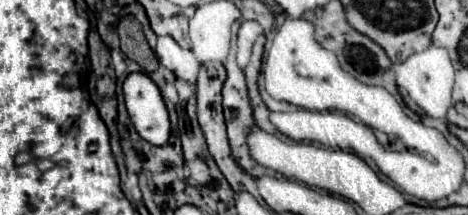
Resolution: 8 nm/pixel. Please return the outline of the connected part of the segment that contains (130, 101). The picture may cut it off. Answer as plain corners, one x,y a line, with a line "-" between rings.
129,73
123,81
123,97
137,133
153,145
165,145
171,131
169,115
153,79
145,73

